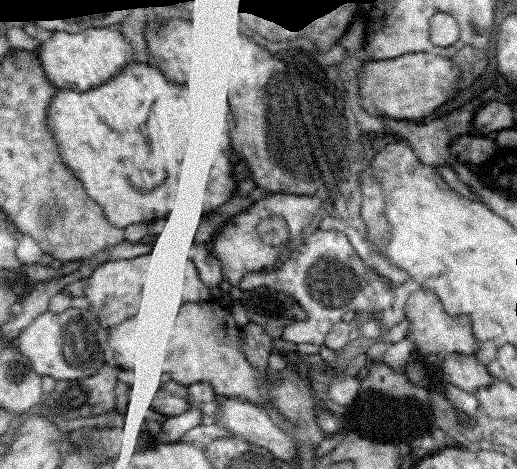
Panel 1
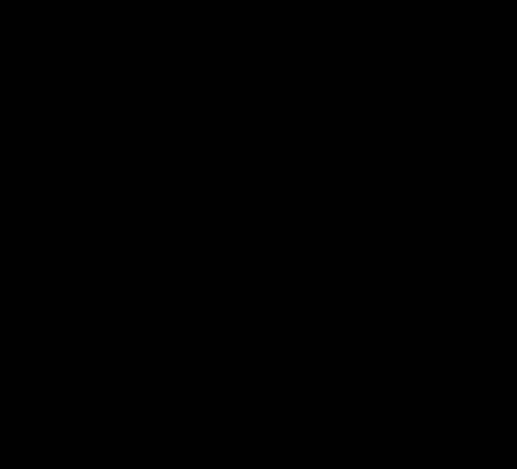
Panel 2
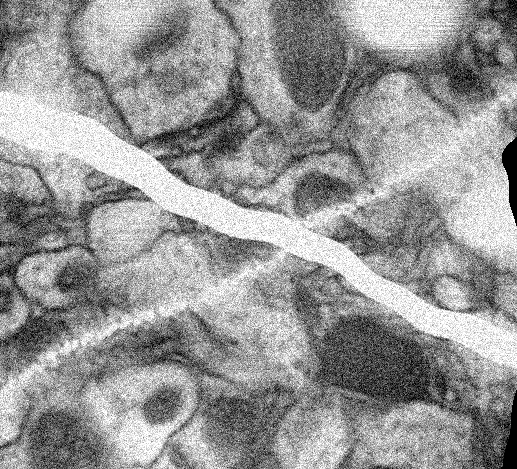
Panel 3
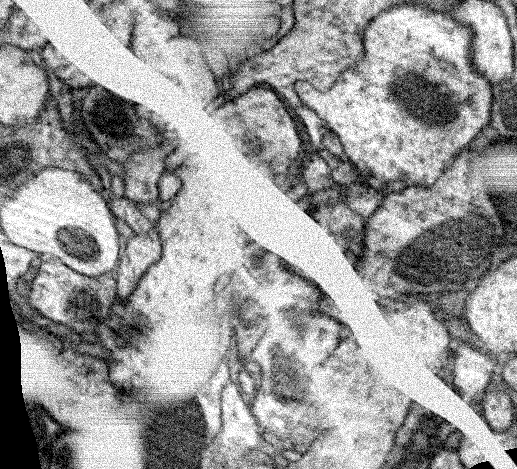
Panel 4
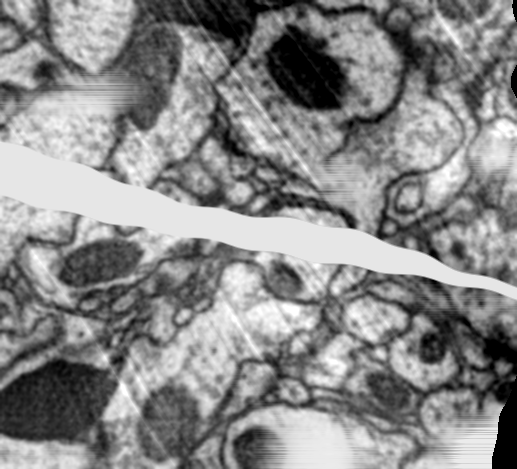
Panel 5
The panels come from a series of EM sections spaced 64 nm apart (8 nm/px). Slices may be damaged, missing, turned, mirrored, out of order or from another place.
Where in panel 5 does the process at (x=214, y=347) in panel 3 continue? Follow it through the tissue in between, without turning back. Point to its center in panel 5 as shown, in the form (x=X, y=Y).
(x=253, y=380)

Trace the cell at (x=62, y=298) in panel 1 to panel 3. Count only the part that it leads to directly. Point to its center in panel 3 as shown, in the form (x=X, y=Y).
(x=49, y=242)

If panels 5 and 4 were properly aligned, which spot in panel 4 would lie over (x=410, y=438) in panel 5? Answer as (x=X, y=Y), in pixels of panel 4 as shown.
(x=54, y=103)

